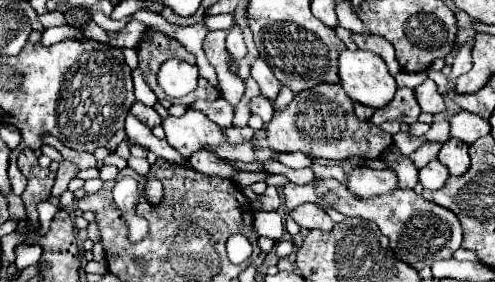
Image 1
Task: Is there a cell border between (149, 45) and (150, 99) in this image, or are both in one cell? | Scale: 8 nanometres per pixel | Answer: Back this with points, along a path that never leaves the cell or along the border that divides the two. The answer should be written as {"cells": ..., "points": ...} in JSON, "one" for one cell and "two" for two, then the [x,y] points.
{"cells":"two","points":[[137,69],[141,70],[142,76],[144,77],[146,84],[154,91],[154,94],[156,95],[156,98],[158,98],[159,101]]}

